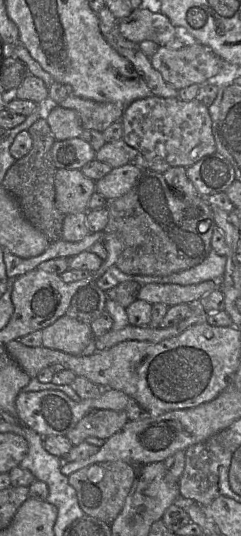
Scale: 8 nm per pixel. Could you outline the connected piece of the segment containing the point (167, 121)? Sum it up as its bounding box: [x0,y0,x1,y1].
[121,96,216,168]

